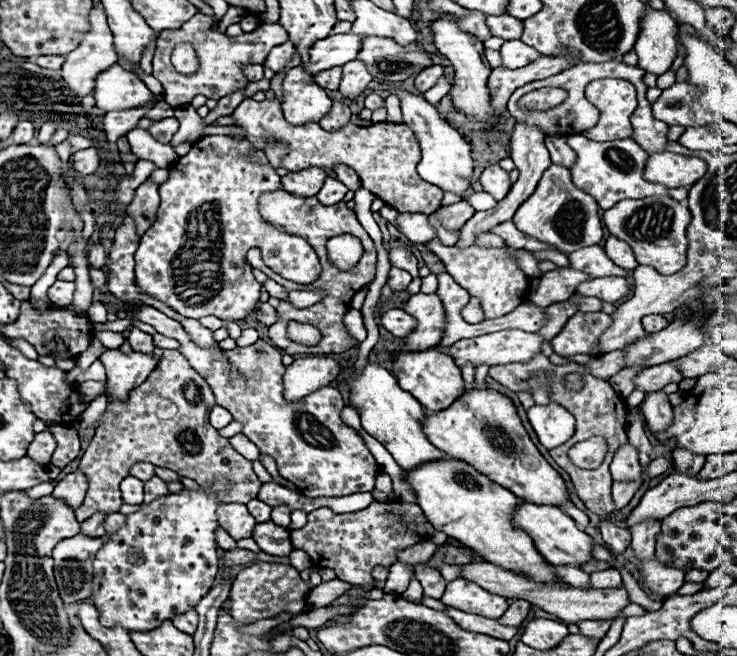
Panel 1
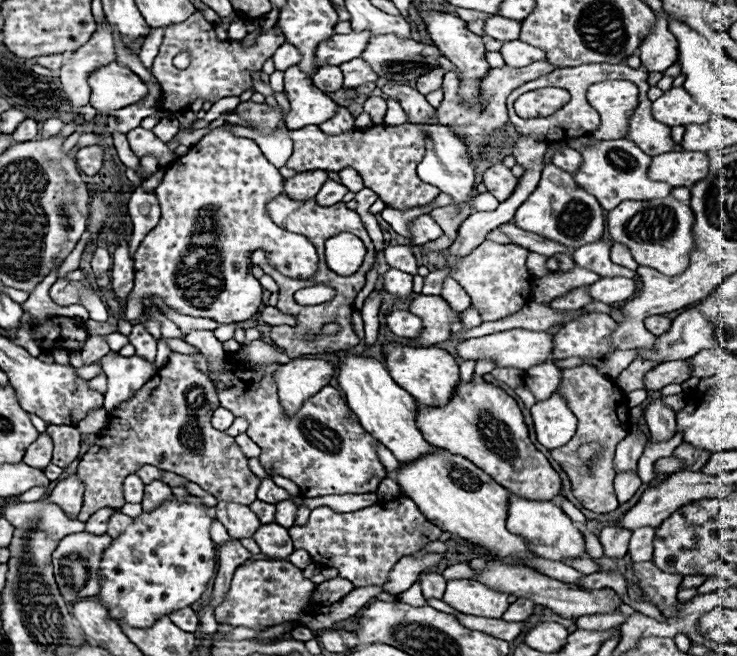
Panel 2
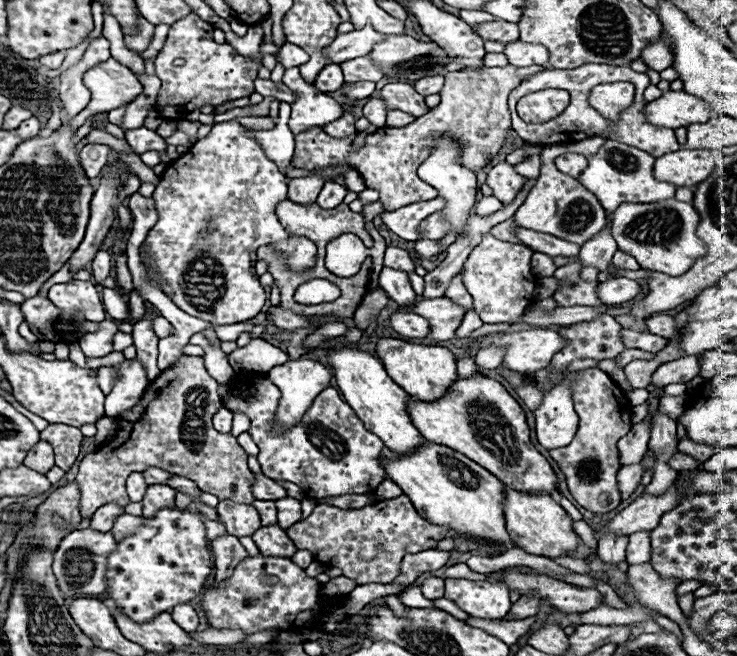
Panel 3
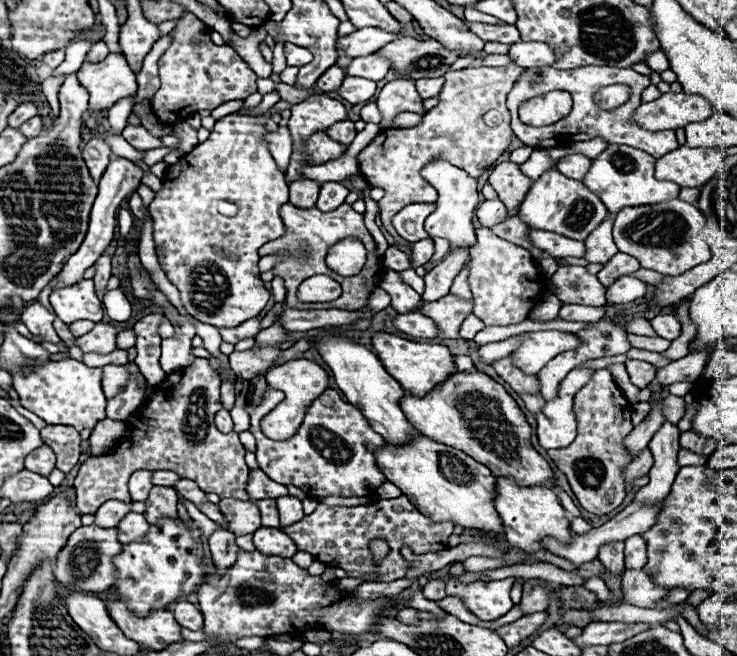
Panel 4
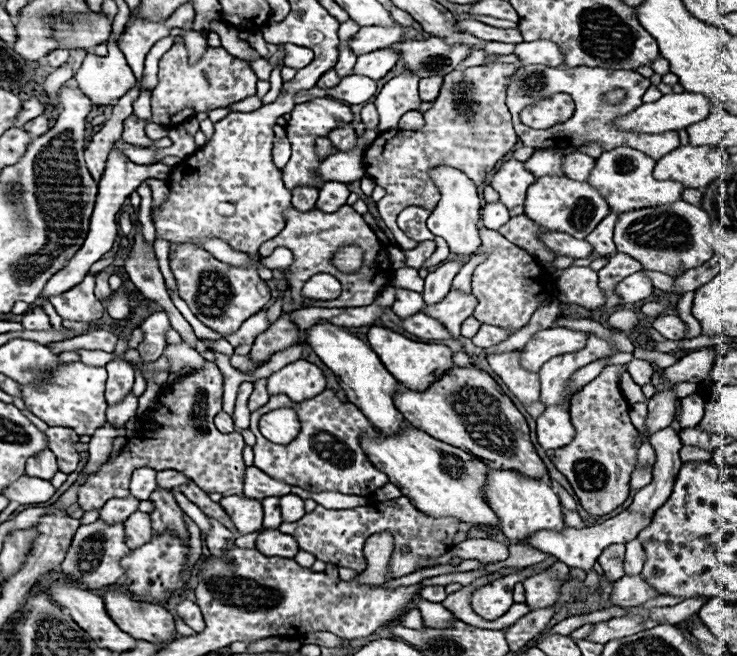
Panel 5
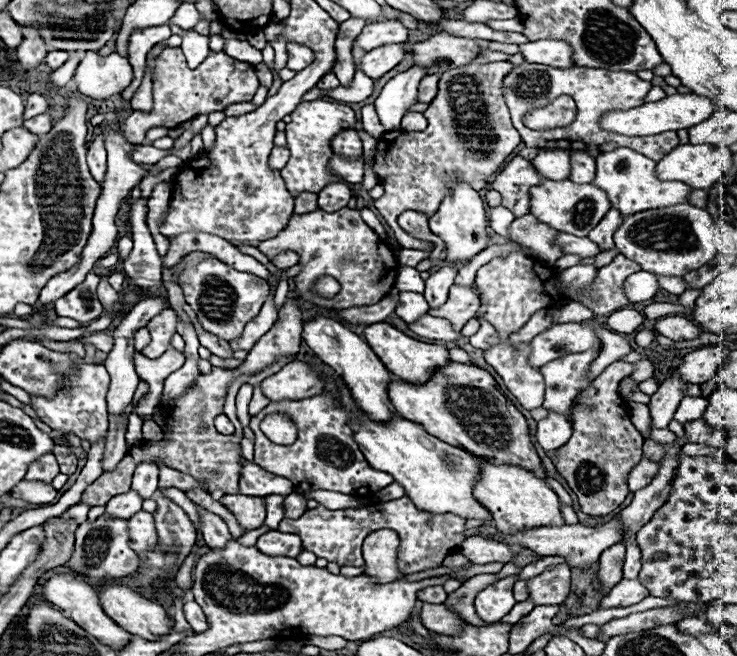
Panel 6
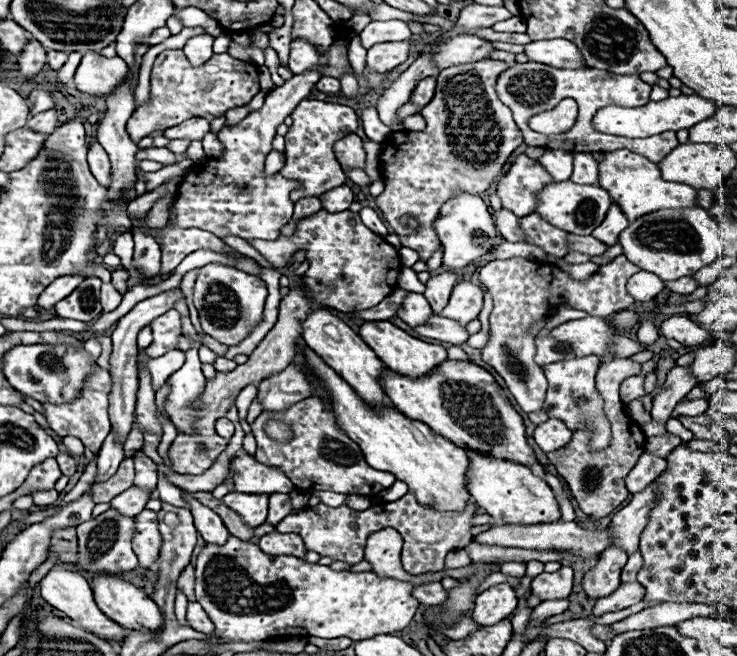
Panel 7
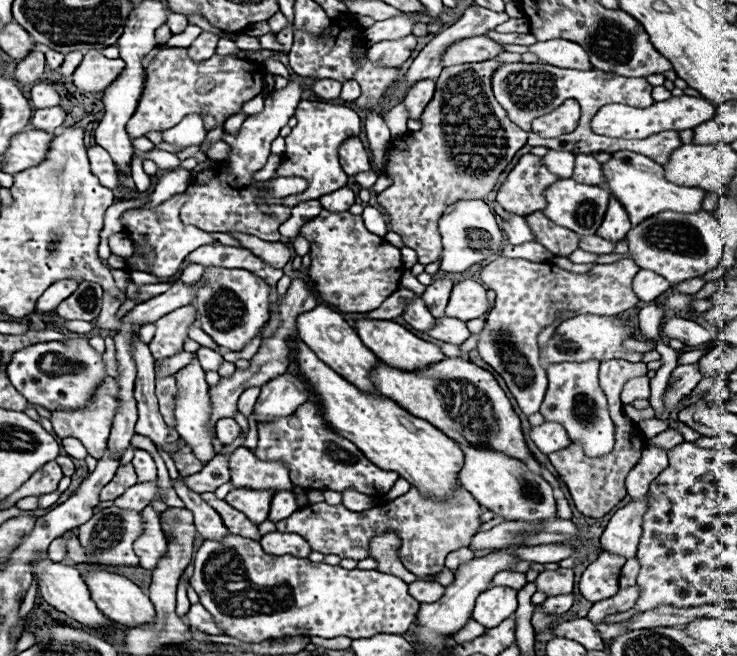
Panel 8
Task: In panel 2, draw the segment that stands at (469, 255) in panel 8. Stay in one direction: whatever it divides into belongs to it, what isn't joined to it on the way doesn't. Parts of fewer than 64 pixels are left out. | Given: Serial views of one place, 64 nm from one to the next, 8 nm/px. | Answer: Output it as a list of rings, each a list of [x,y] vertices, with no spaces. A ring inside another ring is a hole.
[[[430,126],[430,136],[426,138],[426,156],[418,164],[418,176],[422,176],[424,182],[440,188],[444,194],[452,198],[452,204],[470,204],[472,192],[474,192],[474,166],[468,160],[466,146],[456,134],[448,132],[444,136],[444,128]],[[420,216],[420,218],[416,218],[410,224],[410,232],[412,232],[412,242],[418,244],[418,246],[442,236],[442,228],[434,222],[432,216]]]

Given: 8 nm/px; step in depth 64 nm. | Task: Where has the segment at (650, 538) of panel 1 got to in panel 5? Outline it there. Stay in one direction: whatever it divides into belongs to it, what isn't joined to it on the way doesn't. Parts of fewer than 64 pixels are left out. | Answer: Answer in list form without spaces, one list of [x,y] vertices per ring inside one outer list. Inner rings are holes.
[[[632,540],[626,544],[626,560],[624,560],[624,572],[628,576],[640,574],[644,566],[644,548],[640,546],[638,540]]]

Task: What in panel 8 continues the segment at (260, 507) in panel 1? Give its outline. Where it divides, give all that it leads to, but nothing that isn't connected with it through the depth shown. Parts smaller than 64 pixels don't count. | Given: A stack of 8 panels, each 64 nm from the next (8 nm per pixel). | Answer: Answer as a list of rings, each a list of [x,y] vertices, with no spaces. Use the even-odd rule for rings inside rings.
[[[280,490],[276,492],[276,498],[272,500],[272,510],[270,510],[270,520],[278,522],[284,516],[290,516],[292,512],[298,510],[298,502],[296,502],[296,494],[290,490]]]

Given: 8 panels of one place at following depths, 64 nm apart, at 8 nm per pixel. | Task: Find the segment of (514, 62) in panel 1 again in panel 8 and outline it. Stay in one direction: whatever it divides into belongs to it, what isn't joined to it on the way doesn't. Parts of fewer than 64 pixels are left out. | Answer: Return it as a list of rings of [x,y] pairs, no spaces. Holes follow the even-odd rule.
[[[546,40],[530,46],[530,52],[536,54],[542,62],[552,62],[552,66],[572,66],[574,70],[592,70],[588,52],[570,40]]]

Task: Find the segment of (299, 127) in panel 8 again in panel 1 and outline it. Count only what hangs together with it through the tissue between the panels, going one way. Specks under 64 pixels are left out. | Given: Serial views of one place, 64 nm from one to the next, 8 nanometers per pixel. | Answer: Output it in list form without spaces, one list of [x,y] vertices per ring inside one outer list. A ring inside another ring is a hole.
[[[302,66],[290,68],[282,82],[284,92],[284,118],[292,126],[302,126],[308,122],[320,122],[332,108],[332,100],[326,92],[316,86],[312,74],[304,72]]]

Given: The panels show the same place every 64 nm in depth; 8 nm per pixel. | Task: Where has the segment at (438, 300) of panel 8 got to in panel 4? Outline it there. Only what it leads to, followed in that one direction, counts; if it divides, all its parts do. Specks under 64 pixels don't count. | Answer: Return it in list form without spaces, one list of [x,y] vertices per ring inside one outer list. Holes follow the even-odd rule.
[[[450,250],[450,254],[424,276],[426,280],[426,290],[422,294],[424,302],[436,302],[442,296],[446,296],[450,292],[452,278],[462,270],[462,266],[468,260],[470,260],[468,250]]]

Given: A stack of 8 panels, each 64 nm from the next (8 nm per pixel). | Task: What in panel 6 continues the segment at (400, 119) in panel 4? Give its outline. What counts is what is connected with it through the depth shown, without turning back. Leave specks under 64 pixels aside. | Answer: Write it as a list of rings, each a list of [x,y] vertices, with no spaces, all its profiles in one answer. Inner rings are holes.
[[[408,112],[408,114],[402,118],[402,130],[422,132],[424,128],[426,128],[426,118],[424,118],[424,114],[420,114],[420,112]]]

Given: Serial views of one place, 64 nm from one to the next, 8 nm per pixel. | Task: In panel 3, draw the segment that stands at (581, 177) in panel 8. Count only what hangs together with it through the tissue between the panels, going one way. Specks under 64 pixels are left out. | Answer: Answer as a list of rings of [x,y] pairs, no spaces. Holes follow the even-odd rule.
[[[562,154],[556,158],[556,166],[560,172],[564,172],[572,178],[578,178],[584,172],[584,168],[588,166],[588,160],[582,154]]]

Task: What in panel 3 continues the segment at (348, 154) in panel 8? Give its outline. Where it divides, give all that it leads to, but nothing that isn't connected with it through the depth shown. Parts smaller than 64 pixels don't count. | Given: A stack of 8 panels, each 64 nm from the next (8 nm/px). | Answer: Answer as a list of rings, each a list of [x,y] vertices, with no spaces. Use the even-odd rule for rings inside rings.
[[[344,112],[344,118],[338,118],[336,122],[330,122],[328,126],[324,126],[324,132],[332,138],[348,138],[352,134],[356,134],[356,128],[354,128],[354,118]]]

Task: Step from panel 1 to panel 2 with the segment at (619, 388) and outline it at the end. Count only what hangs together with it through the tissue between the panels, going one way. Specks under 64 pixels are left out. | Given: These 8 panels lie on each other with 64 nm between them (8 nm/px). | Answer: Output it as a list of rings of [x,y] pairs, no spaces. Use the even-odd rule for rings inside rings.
[[[634,360],[618,378],[616,378],[616,384],[628,394],[636,388],[644,388],[644,376],[654,368],[658,366],[658,362],[650,362],[650,360]]]

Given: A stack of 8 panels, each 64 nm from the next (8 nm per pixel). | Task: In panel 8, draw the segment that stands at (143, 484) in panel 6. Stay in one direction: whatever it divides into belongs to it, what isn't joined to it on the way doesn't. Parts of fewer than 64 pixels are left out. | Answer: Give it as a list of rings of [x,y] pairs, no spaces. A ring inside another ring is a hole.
[[[134,450],[134,460],[132,460],[136,474],[138,474],[138,482],[150,482],[152,478],[156,478],[156,466],[152,456],[146,450]]]

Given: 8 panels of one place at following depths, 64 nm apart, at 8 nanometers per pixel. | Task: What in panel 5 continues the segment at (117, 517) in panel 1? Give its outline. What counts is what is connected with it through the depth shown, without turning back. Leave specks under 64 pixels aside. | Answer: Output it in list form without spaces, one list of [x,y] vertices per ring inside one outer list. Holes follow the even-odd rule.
[[[134,512],[124,522],[124,530],[128,534],[128,538],[126,538],[128,548],[140,548],[140,546],[148,544],[154,534],[152,524],[150,524],[150,516],[146,512]]]

